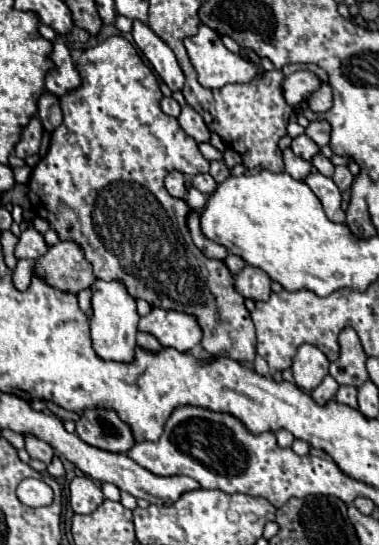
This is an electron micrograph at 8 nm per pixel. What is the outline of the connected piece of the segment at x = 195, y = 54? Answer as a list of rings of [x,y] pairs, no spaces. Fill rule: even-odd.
[[[199,25],[199,33],[195,37],[185,39],[185,47],[187,47],[187,55],[199,75],[199,83],[207,89],[217,89],[223,87],[227,83],[239,83],[239,81],[253,81],[255,77],[261,75],[261,67],[255,65],[251,59],[245,59],[237,53],[231,53],[219,39],[219,35],[207,27],[207,25]]]

